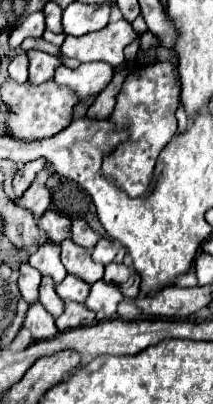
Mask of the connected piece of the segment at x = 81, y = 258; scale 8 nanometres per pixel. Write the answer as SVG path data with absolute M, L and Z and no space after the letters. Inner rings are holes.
M70 239L62 241L60 245L62 245L60 259L62 259L62 265L66 267L68 273L80 277L82 281L86 281L86 283L90 283L90 285L96 283L98 279L102 279L104 267L92 261L88 249L82 249L82 247L74 245Z

